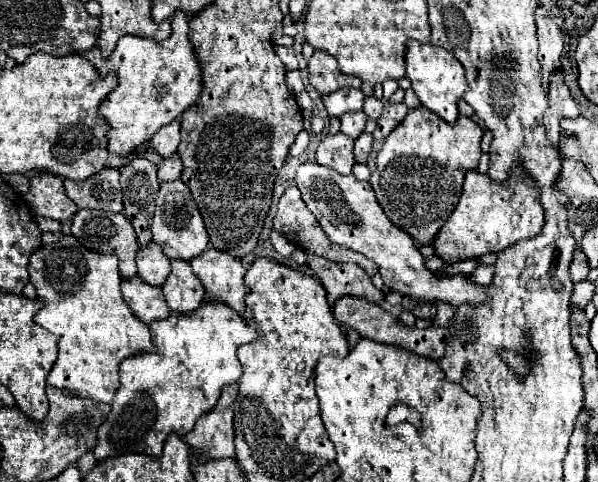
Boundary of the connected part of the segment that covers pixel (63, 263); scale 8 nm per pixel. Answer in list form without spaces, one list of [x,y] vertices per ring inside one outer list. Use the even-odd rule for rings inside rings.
[[[66,236],[64,240],[42,246],[40,252],[34,252],[30,258],[30,282],[36,288],[38,300],[44,302],[40,312],[34,316],[34,322],[58,338],[58,360],[50,370],[46,382],[66,394],[110,404],[114,392],[118,390],[118,364],[128,356],[154,350],[148,326],[130,312],[130,306],[120,294],[122,280],[118,274],[118,258],[114,254],[86,252],[78,248],[78,240]]]

